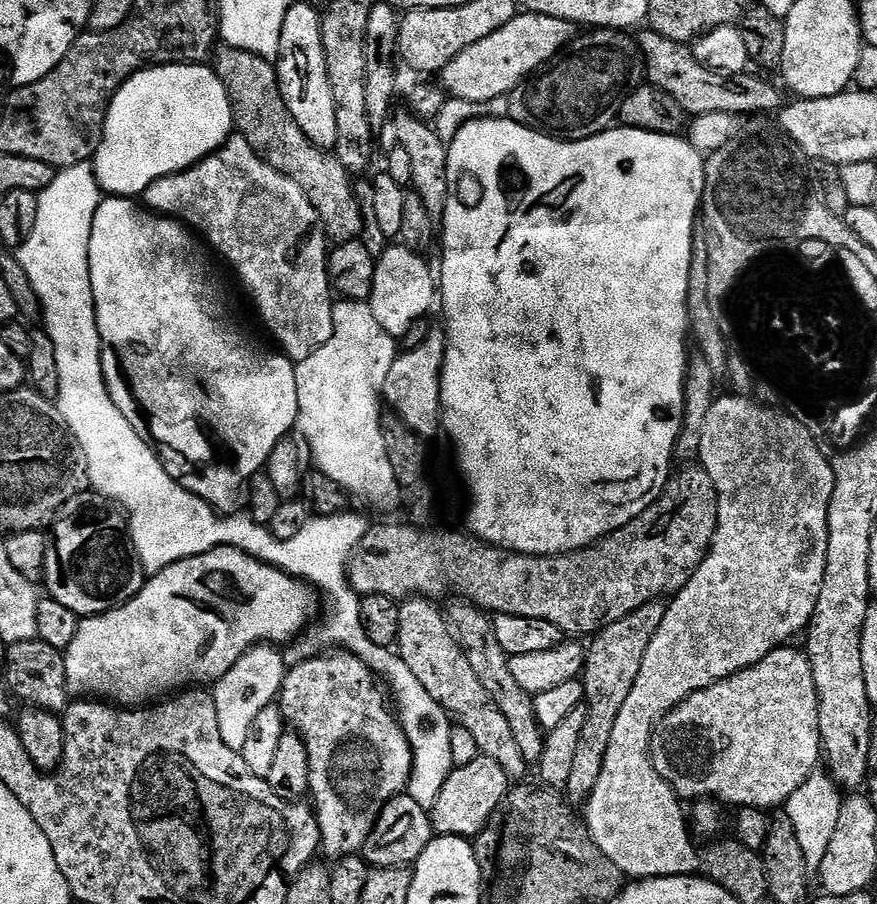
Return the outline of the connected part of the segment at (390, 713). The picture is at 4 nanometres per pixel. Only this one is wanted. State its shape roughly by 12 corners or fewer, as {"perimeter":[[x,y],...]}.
{"perimeter":[[332,650],[285,671],[323,855],[407,789],[385,685]]}

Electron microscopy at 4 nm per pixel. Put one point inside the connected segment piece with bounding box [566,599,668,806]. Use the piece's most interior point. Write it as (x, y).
(611, 664)

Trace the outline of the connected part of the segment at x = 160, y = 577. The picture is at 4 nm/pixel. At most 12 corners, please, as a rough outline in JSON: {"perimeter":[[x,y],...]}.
{"perimeter":[[231,546],[81,619],[69,693],[138,708],[317,619]]}

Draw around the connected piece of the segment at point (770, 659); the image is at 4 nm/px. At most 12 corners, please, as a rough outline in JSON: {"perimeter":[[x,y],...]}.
{"perimeter":[[807,655],[687,696],[652,765],[681,801],[776,810],[822,760]]}

